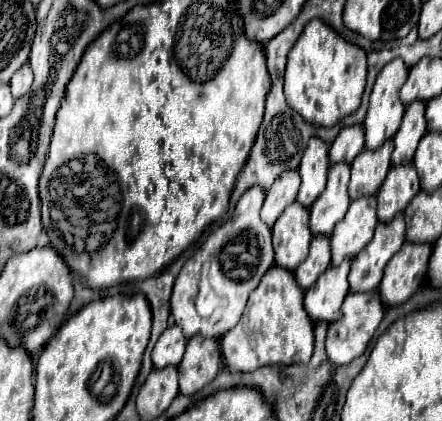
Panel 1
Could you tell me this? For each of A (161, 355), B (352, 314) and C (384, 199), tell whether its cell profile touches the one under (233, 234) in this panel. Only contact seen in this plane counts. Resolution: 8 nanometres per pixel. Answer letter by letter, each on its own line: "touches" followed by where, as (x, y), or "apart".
A: touches (180, 329)
B: apart
C: apart

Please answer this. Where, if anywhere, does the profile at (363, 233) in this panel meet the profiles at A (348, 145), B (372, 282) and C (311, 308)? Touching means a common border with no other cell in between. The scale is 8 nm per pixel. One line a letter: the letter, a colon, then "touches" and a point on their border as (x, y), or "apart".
A: apart
B: touches (368, 242)
C: touches (341, 263)

